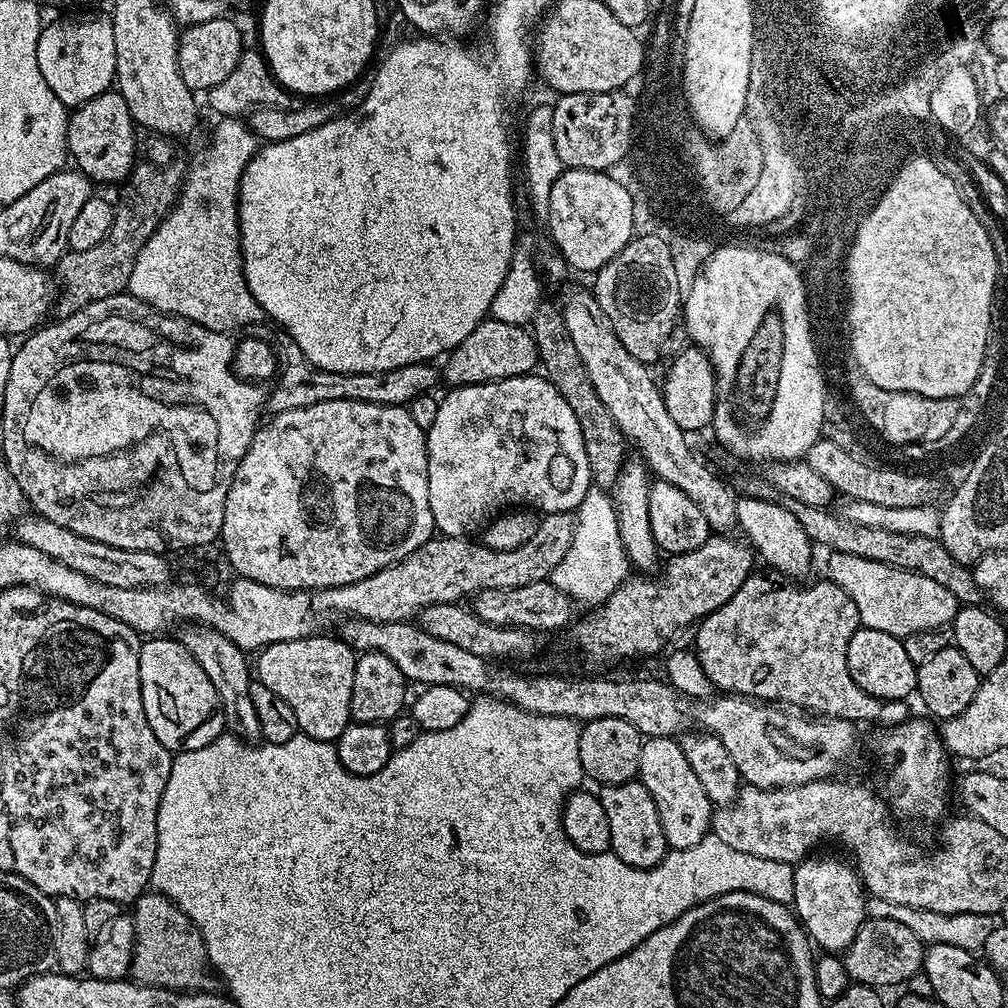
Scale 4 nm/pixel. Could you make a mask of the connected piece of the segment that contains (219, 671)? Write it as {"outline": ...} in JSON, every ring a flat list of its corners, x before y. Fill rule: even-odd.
{"outline":[[184,626,180,630,180,643,186,646,186,650,190,650,198,666,202,666,210,682,214,682,214,690,218,690,218,698,224,711,225,729,245,742,259,741,261,735,258,710,254,710,254,702,250,702,250,686,254,683,254,672,244,649,234,646,234,642,226,638,226,634,207,626]]}

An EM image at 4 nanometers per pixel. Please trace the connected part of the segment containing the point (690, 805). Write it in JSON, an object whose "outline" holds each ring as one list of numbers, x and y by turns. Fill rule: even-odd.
{"outline":[[650,736,640,745,640,783,650,790,654,806,658,806,658,822,662,822,662,834,666,834,669,849,689,848,702,842,712,826,714,805,698,783,686,754,682,754,679,739,670,736]]}

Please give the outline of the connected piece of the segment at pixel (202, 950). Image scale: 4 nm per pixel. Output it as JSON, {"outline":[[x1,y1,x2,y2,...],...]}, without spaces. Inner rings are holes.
{"outline":[[155,890,145,891,139,900,135,901,134,909,131,913,132,921,136,924,136,945,132,955,132,970,130,973,133,981,141,984,150,984,153,988,170,988,178,992,203,992,211,989,212,976,214,980,214,969,208,962,208,951,204,945,204,939,199,930,170,902,163,894]]}

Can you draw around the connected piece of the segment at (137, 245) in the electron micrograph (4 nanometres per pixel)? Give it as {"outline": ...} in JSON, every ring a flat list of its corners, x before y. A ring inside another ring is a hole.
{"outline":[[147,162,137,163,126,183,119,189,120,197,115,197,114,222,110,226,110,234,106,234,106,238,102,238,98,246,90,246,90,250,65,252,60,263,55,265,54,276,59,288,54,300,57,317,69,316,82,310,90,302,117,296,127,289,130,270,134,270,138,250,146,246,150,234,158,230,158,226,180,199,180,186,184,183,185,175,185,169,180,169,179,166,159,168]]}

